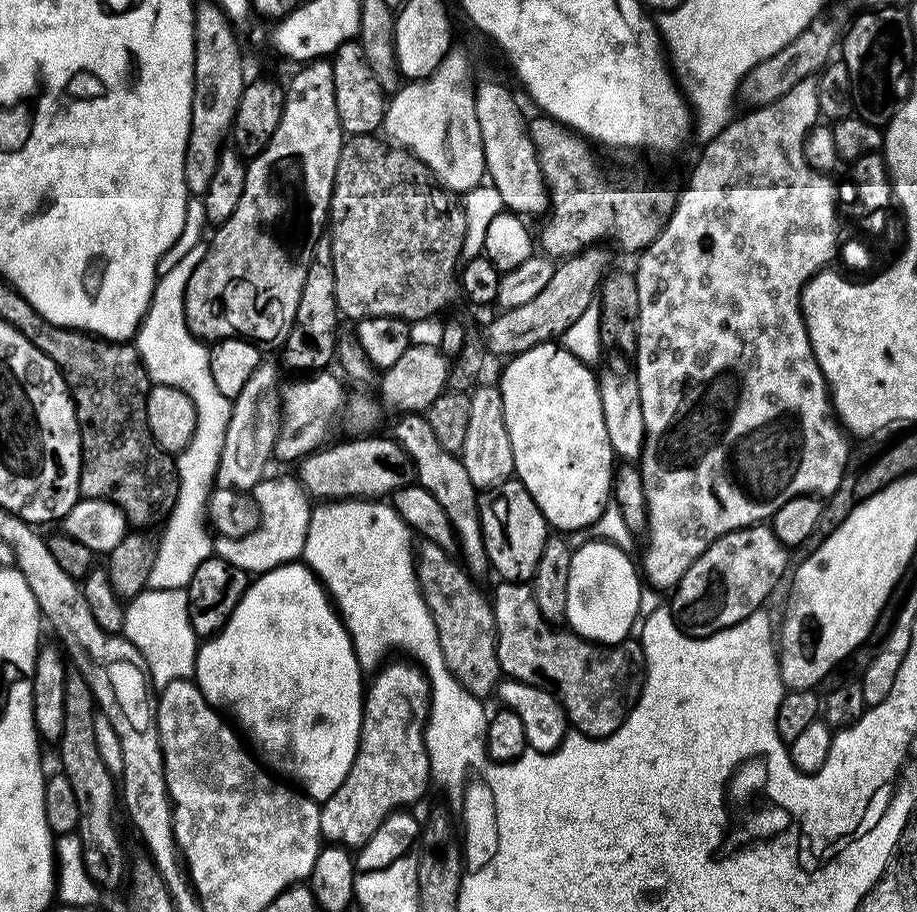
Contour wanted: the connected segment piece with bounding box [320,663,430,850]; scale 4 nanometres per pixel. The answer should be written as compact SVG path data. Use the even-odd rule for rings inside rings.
M388 664L376 677L373 678L372 684L367 685L366 695L364 697L364 715L360 717L360 745L356 751L354 758L354 766L350 766L350 774L346 774L346 782L342 782L342 786L338 786L338 790L334 790L334 794L330 799L323 801L320 810L320 835L329 845L343 846L349 850L359 850L364 847L366 842L370 842L370 838L382 826L382 822L386 822L386 818L391 816L401 806L412 806L408 804L416 804L424 796L424 791L430 787L430 775L428 767L428 752L424 745L424 725L428 718L428 701L430 693L428 691L428 677L424 675L419 667L408 664Z

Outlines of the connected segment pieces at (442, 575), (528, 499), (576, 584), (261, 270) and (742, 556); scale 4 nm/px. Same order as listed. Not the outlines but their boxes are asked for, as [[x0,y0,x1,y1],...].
[[418,545,502,698],[482,478,550,581],[566,540,642,642],[184,58,346,341],[670,523,789,633]]

